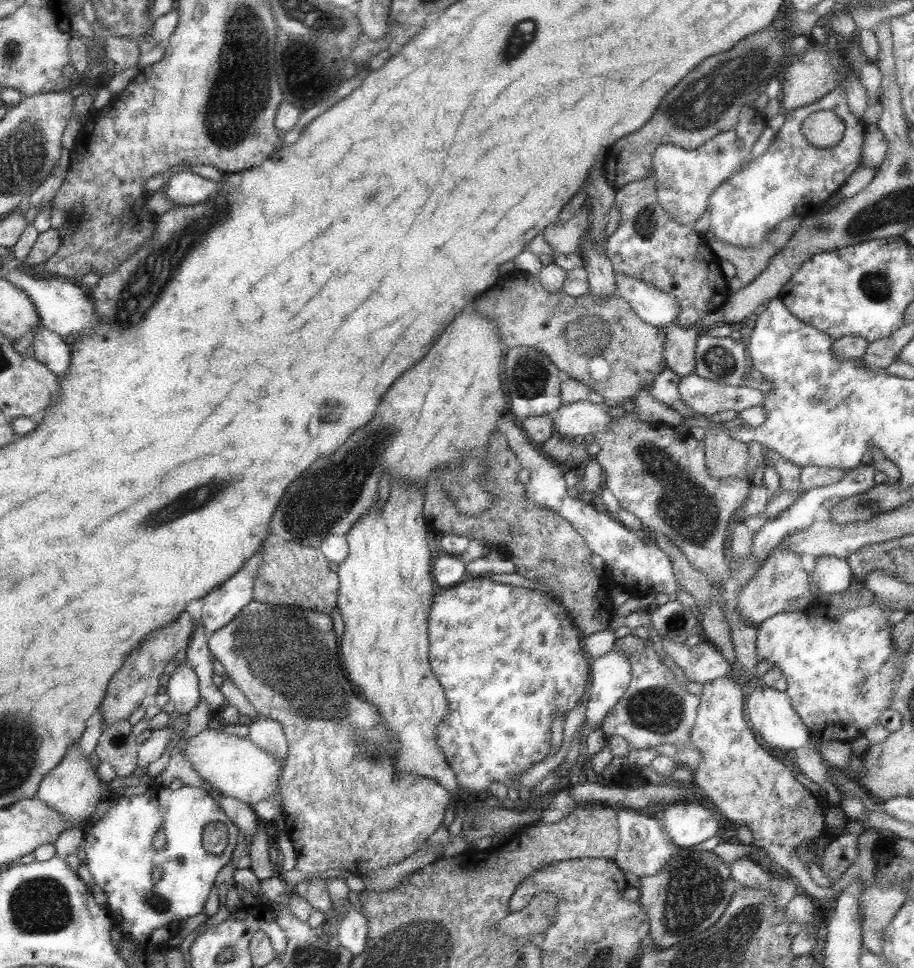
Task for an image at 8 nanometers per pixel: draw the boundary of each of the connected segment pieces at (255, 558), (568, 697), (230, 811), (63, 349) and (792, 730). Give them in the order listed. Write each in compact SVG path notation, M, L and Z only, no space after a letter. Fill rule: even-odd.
M259 552L253 554L237 573L200 598L199 621L205 633L211 634L228 624L243 606L252 601L253 576L259 560Z
M487 576L473 577L473 580L465 580L453 587L449 587L433 596L429 609L429 638L428 661L432 673L439 681L444 693L449 712L446 718L436 728L436 744L444 754L449 768L453 771L458 786L473 793L488 790L491 782L497 782L506 786L516 786L519 775L523 774L533 764L546 758L550 748L550 724L552 716L563 718L572 708L579 705L579 700L585 691L589 676L589 660L582 649L584 637L574 628L566 610L548 594L541 594L532 589L516 588L507 584L493 582Z
M220 796L217 803L218 807L225 813L225 816L237 827L237 831L243 834L248 848L253 835L257 833L261 825L259 819L253 814L250 805L226 796Z
M38 326L32 330L29 346L31 358L43 364L56 377L64 376L70 363L70 345L63 338Z
M762 685L761 688L745 687L745 718L759 736L761 744L767 744L777 750L795 750L805 747L810 740L810 734L801 719L795 714L789 704L789 698L784 692L776 692L773 688Z

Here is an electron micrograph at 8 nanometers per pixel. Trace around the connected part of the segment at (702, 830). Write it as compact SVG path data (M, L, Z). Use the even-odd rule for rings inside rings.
M700 800L668 804L658 813L664 834L678 848L690 848L717 832L717 815Z

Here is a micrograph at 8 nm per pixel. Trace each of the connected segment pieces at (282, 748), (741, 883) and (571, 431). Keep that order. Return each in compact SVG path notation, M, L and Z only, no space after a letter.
M258 717L248 725L247 739L251 740L259 748L263 748L268 754L277 756L276 760L284 764L288 746L283 734L281 724L270 718Z
M741 857L733 861L730 868L730 877L736 882L737 888L764 888L770 894L777 894L777 877L772 872L767 872L764 868L750 861L748 857Z
M579 400L561 405L550 415L554 432L569 439L575 436L587 436L594 432L604 431L610 421L604 403L593 403Z

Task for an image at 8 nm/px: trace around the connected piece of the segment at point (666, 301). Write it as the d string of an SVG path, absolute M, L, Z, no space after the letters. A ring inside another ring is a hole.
M624 274L615 275L615 284L615 296L628 302L639 320L660 329L674 324L679 308L671 295Z

